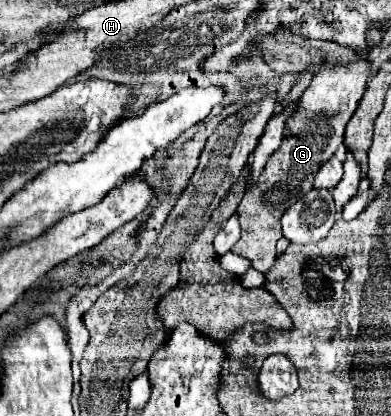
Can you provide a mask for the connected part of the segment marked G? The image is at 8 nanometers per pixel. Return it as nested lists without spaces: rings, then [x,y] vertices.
[[[360,59],[350,67],[324,67],[308,85],[300,97],[300,115],[288,119],[288,131],[284,131],[284,143],[280,151],[272,155],[260,183],[246,191],[236,213],[240,215],[242,237],[232,249],[238,255],[250,259],[252,267],[260,273],[268,273],[276,261],[276,241],[282,237],[280,217],[286,209],[298,203],[308,191],[312,191],[318,169],[336,153],[342,145],[344,127],[354,115],[358,101],[366,91],[368,59]]]

